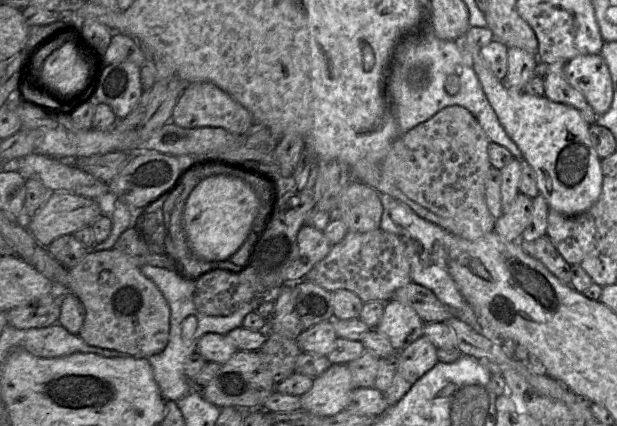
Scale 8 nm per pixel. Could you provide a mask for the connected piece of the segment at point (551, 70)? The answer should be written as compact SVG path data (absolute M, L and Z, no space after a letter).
M539 62L535 74L543 78L544 96L551 101L570 105L581 113L588 124L595 123L596 114L584 95L568 83L564 75L567 62L551 64Z

